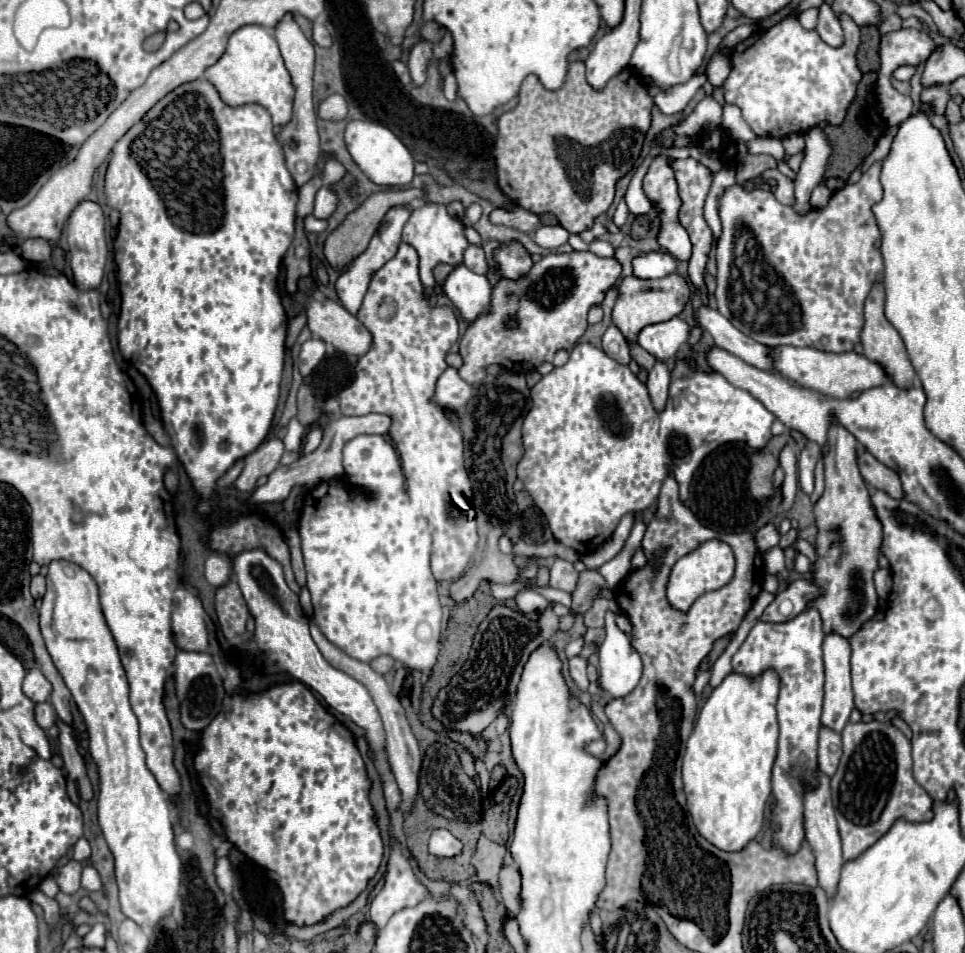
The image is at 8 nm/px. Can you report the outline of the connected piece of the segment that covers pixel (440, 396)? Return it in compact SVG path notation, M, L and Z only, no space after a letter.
M446 368L444 374L436 382L436 392L432 396L434 404L446 410L458 410L468 404L468 400L474 396L474 388L466 384L456 368Z

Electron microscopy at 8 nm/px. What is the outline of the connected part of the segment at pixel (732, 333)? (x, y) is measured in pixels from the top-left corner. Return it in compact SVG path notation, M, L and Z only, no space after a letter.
M702 304L696 312L694 312L696 322L712 334L716 346L726 348L728 352L732 352L734 356L742 358L744 362L760 368L760 370L768 370L774 372L772 368L772 360L770 360L770 348L766 348L764 344L744 336L738 328L734 328L718 310Z

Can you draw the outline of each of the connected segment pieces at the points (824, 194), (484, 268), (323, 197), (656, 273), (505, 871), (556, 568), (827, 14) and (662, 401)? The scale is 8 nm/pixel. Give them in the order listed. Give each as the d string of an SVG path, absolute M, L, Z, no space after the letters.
M820 184L820 186L816 188L816 198L812 198L812 200L814 200L814 206L816 206L816 208L826 206L828 200L830 200L830 196L832 196L832 192L826 188L826 184Z
M470 244L468 250L464 252L464 262L476 274L488 274L488 270L490 270L490 266L486 262L486 256L484 256L484 250L480 246Z
M322 186L316 194L316 204L314 204L314 216L316 218L326 218L332 216L338 206L338 196L330 186Z
M646 252L634 258L634 276L664 278L676 272L676 258L668 252Z
M514 864L504 866L500 870L500 888L502 888L502 902L508 908L510 918L514 918L520 910L520 886L522 876L518 876L518 868Z
M556 558L554 564L550 566L550 586L572 592L576 580L578 580L578 572L574 570L574 566L562 558Z
M828 4L820 6L820 20L818 20L816 32L820 34L820 38L826 44L830 44L834 48L840 48L844 44L844 32L842 32L840 20L834 16L834 12Z
M656 358L654 368L648 372L648 380L646 380L652 404L656 410L664 410L666 406L666 398L668 398L668 386L670 386L670 370L666 366L664 360Z

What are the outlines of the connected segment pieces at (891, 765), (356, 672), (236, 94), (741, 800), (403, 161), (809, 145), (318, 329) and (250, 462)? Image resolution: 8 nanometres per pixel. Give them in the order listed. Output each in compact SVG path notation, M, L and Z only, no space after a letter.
M872 720L868 724L846 724L846 728L842 730L842 742L844 742L844 754L840 758L836 774L832 776L832 804L840 828L844 860L858 858L880 838L880 834L886 834L898 818L906 818L908 822L932 820L934 800L914 780L910 740L896 726L880 724L878 720Z
M310 620L310 634L312 634L312 640L316 642L318 650L322 652L322 656L324 656L334 668L338 668L338 670L350 674L352 678L356 678L358 682L362 682L362 684L368 688L370 696L374 698L374 704L378 706L378 712L380 712L380 716L382 716L384 730L386 730L388 762L390 762L390 766L392 766L392 772L394 772L394 776L396 776L398 788L400 788L400 792L402 792L402 800L404 800L404 802L402 802L402 808L406 808L406 814L408 814L408 812L410 812L410 806L412 806L412 802L414 802L414 798L416 798L416 794L418 794L418 774L420 774L422 756L420 756L418 742L416 742L416 738L414 738L414 734L412 734L412 730L410 730L410 724L408 724L408 720L406 720L406 714L404 714L404 708L402 708L400 700L392 694L392 690L390 690L390 686L386 684L386 680L370 668L370 664L364 664L364 662L360 662L360 660L350 658L350 656L344 654L340 648L336 648L332 642L328 642L328 640L322 636L322 632L318 630L318 626L316 626L314 620Z
M250 24L236 30L230 40L224 56L206 70L206 80L210 80L216 90L220 92L222 100L228 106L242 106L242 104L260 104L270 114L276 126L284 126L292 120L292 102L294 102L294 86L290 80L290 72L284 66L280 48L276 38L270 30Z
M766 670L760 676L746 676L730 672L722 684L710 694L702 706L694 732L686 746L682 780L688 798L688 810L694 818L698 832L720 850L742 850L750 840L756 838L764 824L764 808L772 792L772 766L778 750L778 722L776 722L776 700L780 680L774 670Z
M354 120L348 122L346 134L344 134L346 146L354 162L362 168L362 172L374 182L382 186L406 186L414 178L414 158L410 150L396 138L392 130L378 122L370 120Z
M820 126L806 132L804 138L806 138L804 160L802 160L798 176L794 180L794 184L796 184L796 204L794 204L794 208L800 214L810 210L810 202L808 202L810 192L824 180L828 158L832 154L830 140Z
M314 300L306 308L308 328L320 340L332 344L348 356L364 356L370 350L372 336L368 328L336 300Z
M272 434L258 450L250 452L244 458L244 470L236 480L236 490L252 492L258 476L268 476L280 466L282 454L284 454L284 444L276 434Z

